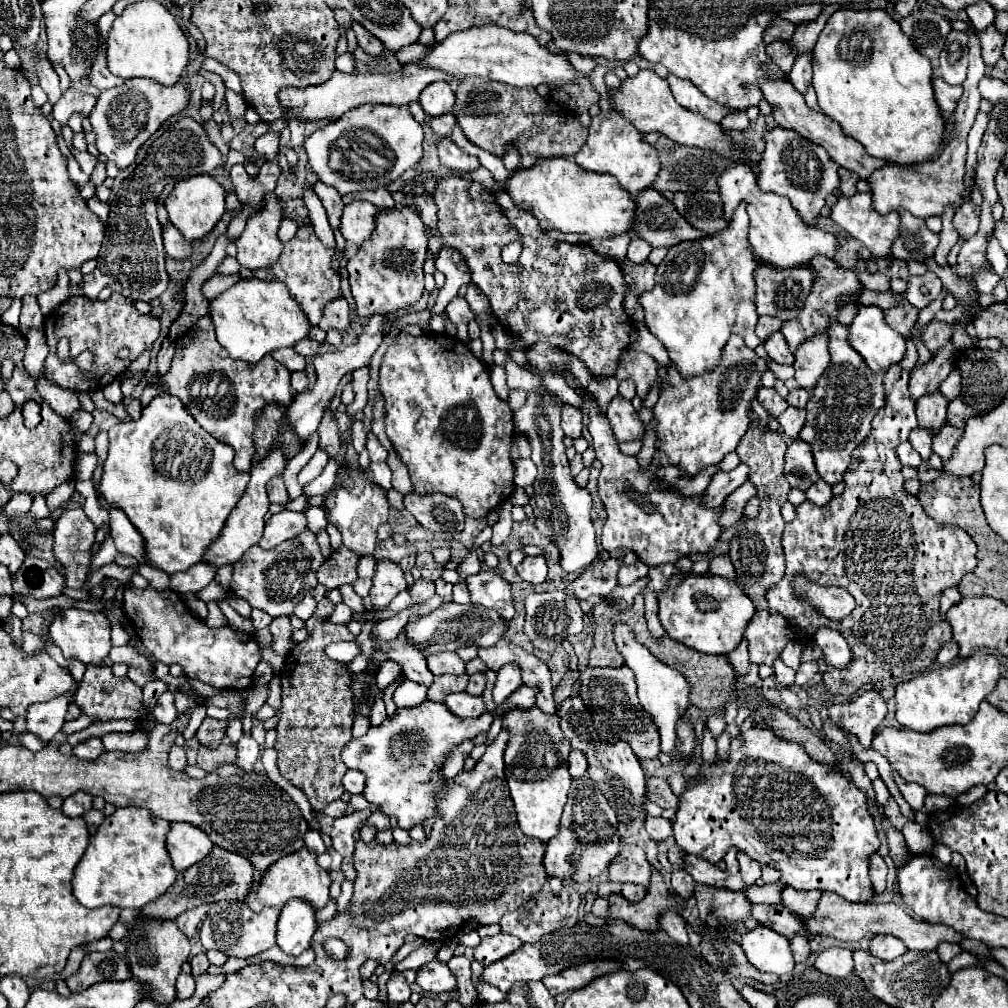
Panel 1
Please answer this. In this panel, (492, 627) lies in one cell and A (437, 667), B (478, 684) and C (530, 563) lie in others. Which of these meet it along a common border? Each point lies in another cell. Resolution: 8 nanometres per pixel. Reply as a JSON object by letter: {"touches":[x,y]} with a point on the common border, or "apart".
{"A":{"touches":[440,651]},"B":"apart","C":"apart"}

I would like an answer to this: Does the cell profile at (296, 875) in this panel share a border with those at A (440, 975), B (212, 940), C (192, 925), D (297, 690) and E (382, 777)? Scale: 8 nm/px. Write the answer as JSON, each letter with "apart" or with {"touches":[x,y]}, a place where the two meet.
{"A":"apart","B":{"touches":[261,910]},"C":"apart","D":"apart","E":"apart"}

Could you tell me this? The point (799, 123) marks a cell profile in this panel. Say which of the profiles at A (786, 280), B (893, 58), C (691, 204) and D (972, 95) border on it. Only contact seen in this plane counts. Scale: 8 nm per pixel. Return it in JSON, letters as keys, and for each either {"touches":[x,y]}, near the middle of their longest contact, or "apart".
{"A":"apart","B":{"touches":[853,137]},"C":"apart","D":{"touches":[876,169]}}

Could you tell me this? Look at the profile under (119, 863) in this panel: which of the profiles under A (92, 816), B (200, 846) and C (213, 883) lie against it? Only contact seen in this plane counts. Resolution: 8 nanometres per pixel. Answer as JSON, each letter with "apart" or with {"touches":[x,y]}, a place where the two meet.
{"A":{"touches":[98,827]},"B":{"touches":[168,851]},"C":{"touches":[162,893]}}

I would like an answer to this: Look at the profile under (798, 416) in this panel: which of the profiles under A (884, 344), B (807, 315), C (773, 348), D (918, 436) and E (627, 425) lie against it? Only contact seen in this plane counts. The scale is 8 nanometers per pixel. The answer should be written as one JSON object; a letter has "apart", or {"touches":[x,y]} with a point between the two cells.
{"A":"apart","B":"apart","C":"apart","D":"apart","E":"apart"}

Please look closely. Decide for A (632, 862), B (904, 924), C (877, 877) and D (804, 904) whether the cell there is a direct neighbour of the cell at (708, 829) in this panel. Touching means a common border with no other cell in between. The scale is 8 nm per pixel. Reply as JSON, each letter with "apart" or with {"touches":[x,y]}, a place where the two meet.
{"A":"apart","B":{"touches":[845,898]},"C":{"touches":[869,874]},"D":{"touches":[803,889]}}

